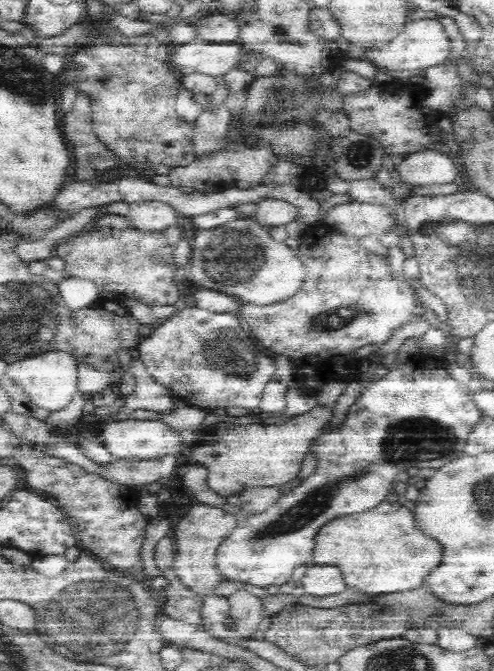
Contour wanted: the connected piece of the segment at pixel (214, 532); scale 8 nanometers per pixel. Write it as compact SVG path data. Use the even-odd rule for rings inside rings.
M192 502L187 515L180 520L174 534L176 536L176 555L170 569L172 573L194 592L200 592L203 596L213 594L214 586L223 578L216 571L214 554L221 540L232 532L235 527L235 518L231 513L224 512L221 508L202 506Z

